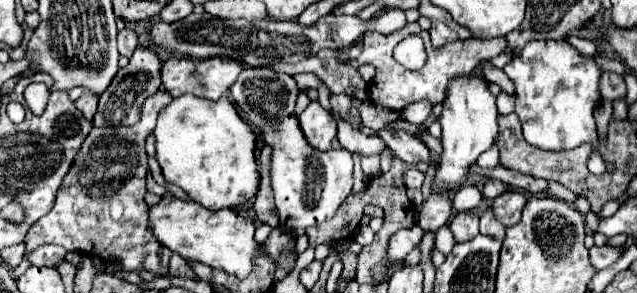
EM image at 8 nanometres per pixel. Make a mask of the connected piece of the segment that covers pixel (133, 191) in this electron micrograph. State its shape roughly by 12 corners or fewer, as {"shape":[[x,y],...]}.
{"shape":[[137,126],[93,128],[27,252],[59,244],[167,274],[147,228],[145,138]]}

